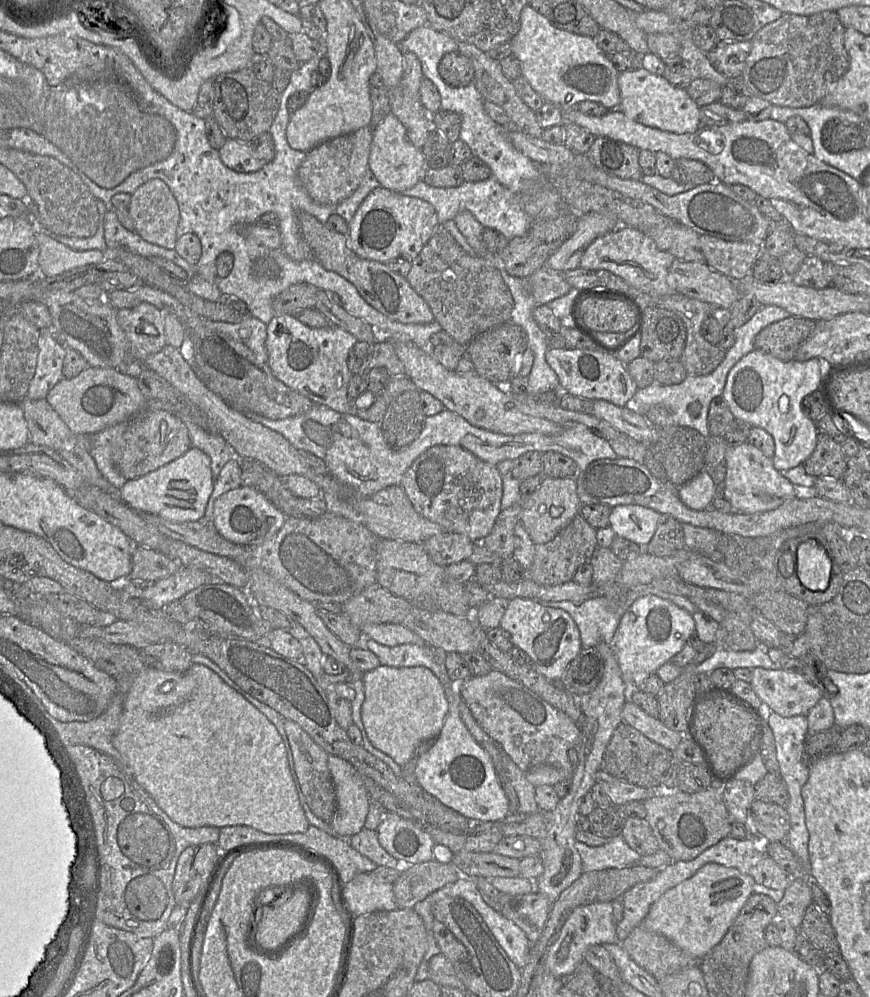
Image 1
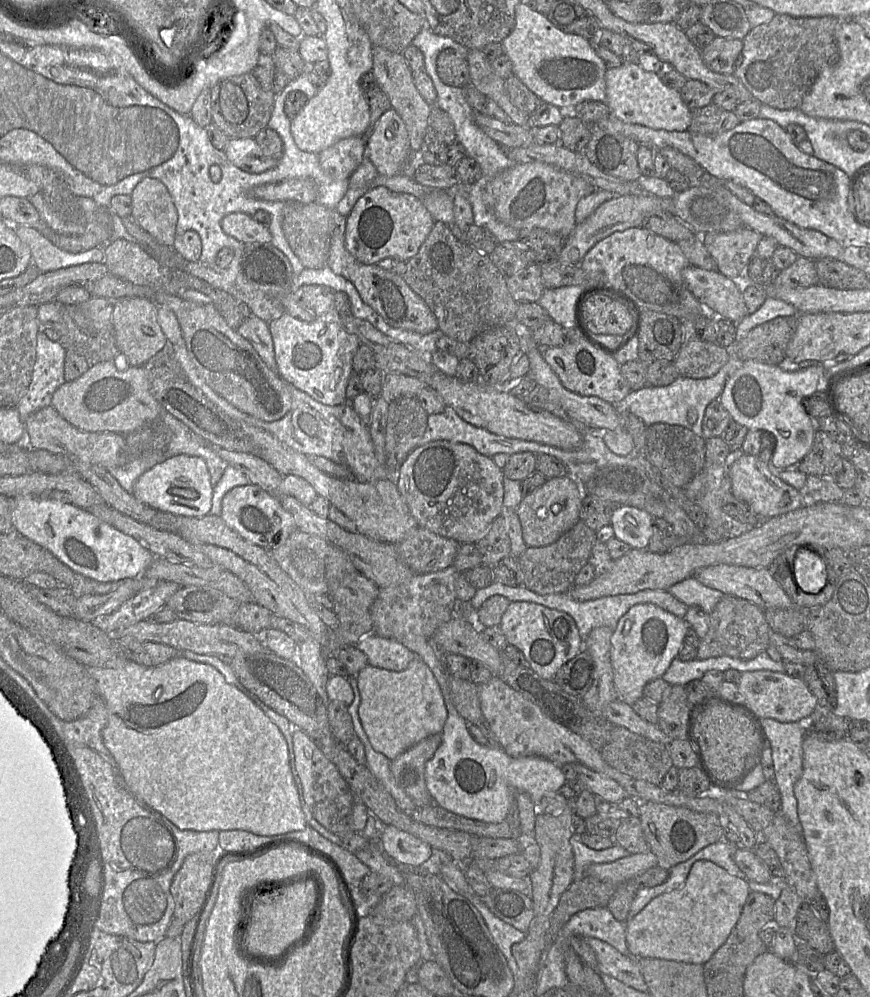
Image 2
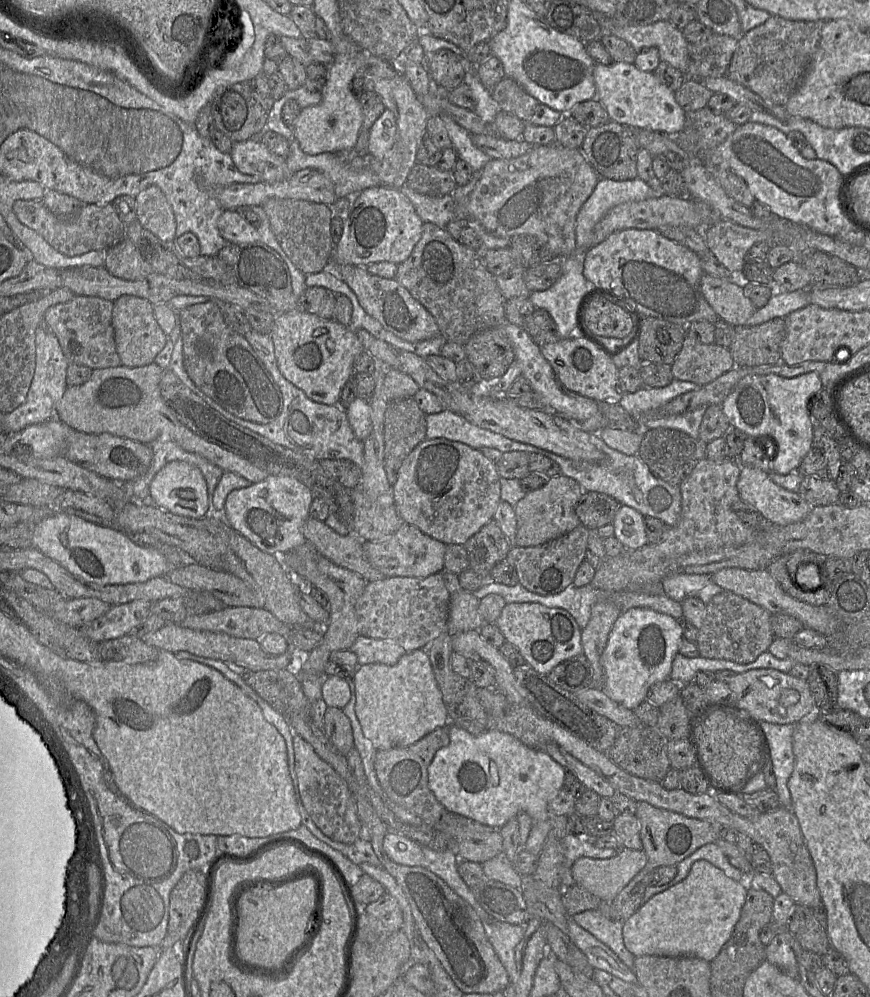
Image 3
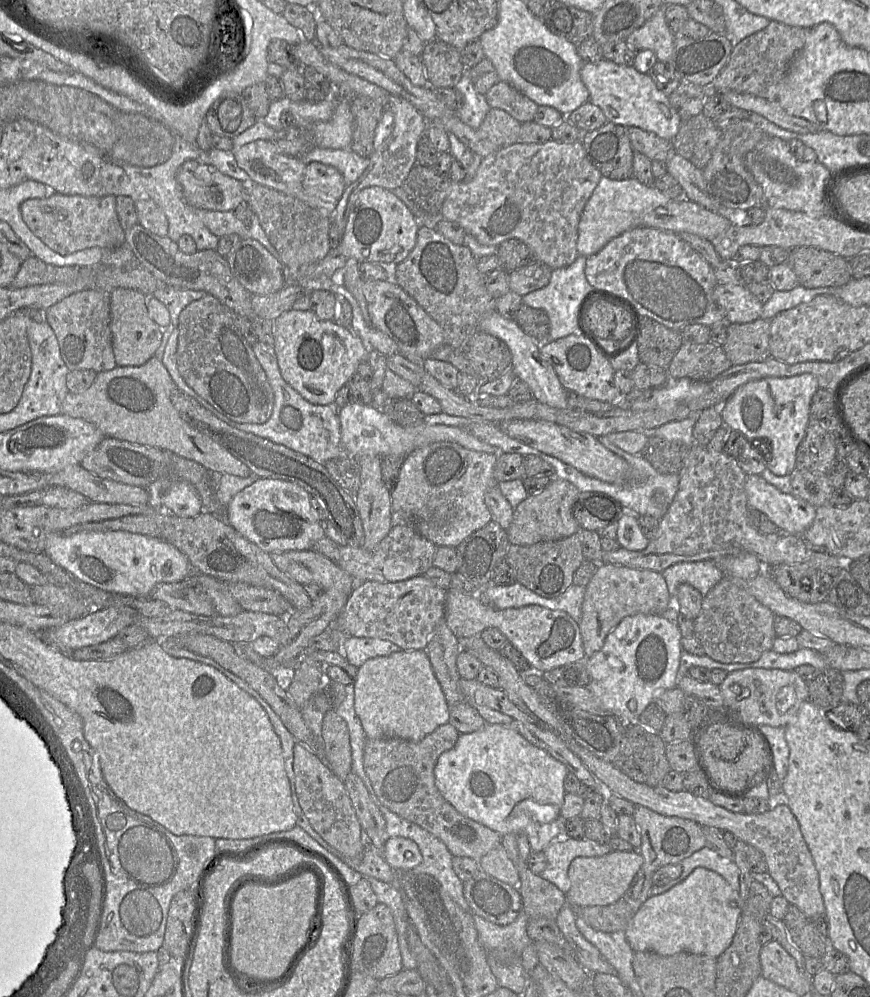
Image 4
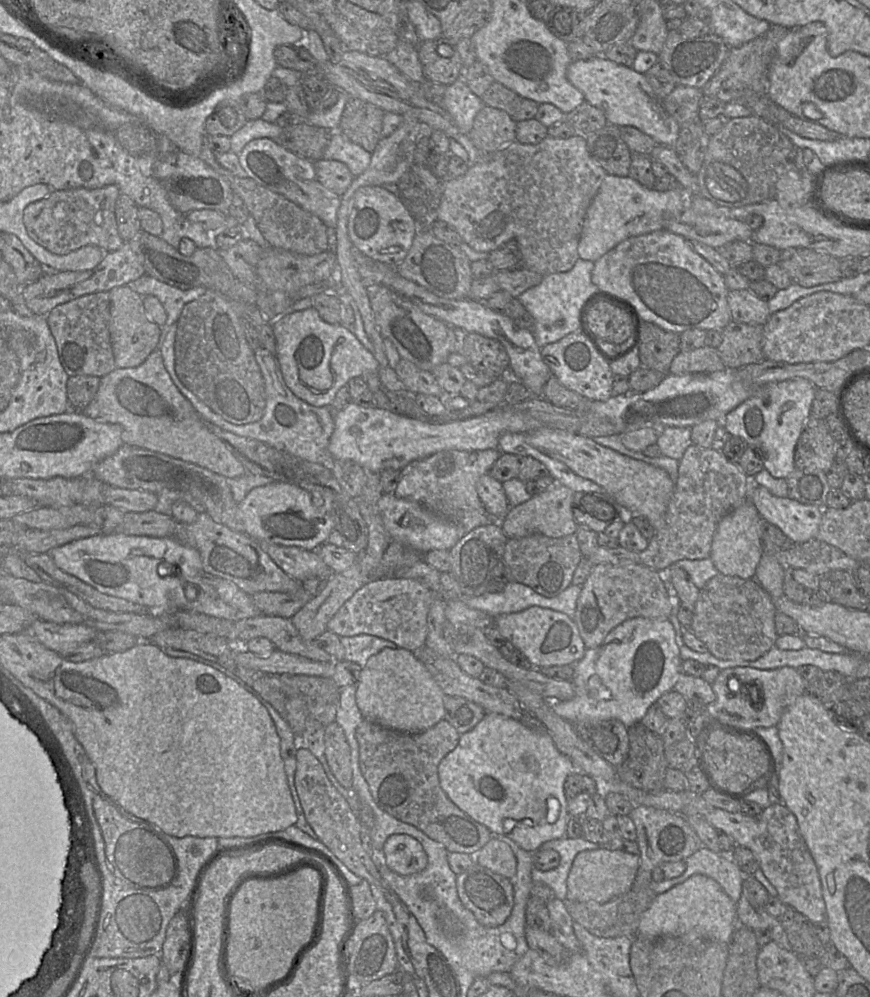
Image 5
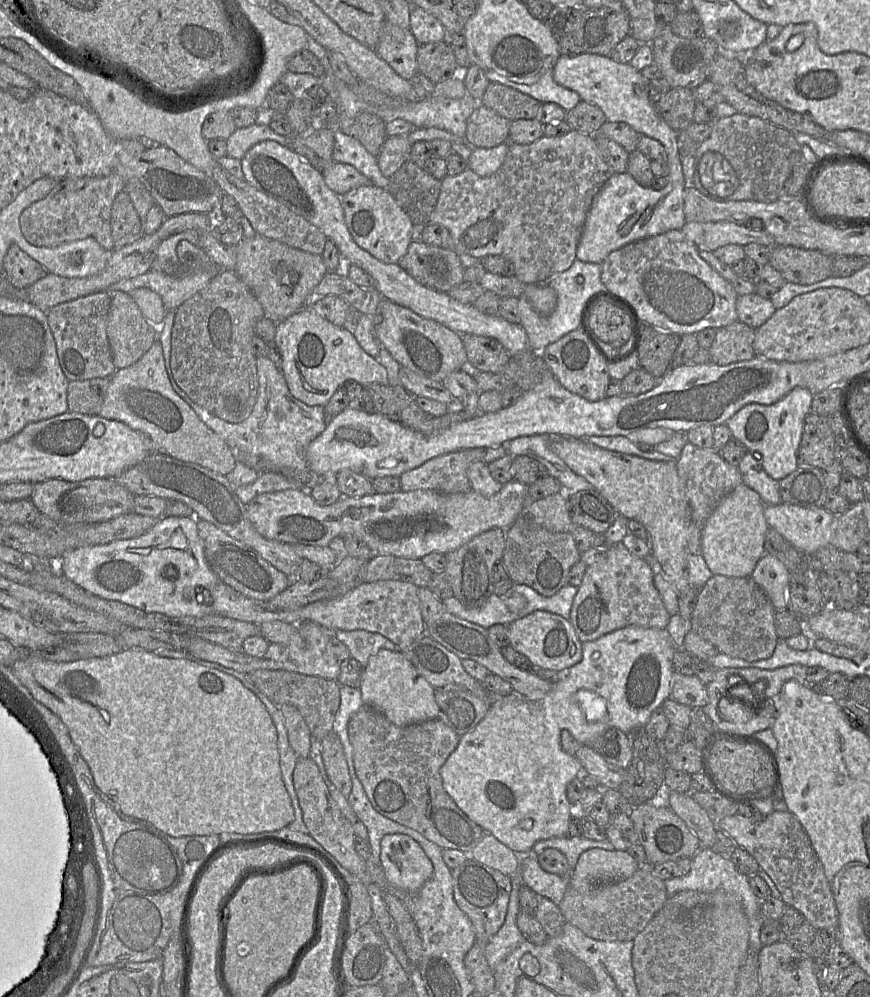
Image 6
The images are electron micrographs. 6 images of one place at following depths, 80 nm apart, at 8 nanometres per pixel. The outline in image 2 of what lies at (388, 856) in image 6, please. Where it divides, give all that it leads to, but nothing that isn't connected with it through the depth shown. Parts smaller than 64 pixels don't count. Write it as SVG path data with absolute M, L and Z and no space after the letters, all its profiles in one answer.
M381 825L381 843L387 855L411 866L427 862L433 852L426 842L392 825Z

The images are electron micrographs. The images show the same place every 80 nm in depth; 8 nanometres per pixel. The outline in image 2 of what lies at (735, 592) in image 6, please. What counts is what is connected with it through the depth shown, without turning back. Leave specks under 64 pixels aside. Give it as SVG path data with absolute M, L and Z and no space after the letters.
M724 595L709 613L709 628L700 639L696 659L729 656L740 660L750 660L770 645L770 627L765 619L764 610L748 600Z

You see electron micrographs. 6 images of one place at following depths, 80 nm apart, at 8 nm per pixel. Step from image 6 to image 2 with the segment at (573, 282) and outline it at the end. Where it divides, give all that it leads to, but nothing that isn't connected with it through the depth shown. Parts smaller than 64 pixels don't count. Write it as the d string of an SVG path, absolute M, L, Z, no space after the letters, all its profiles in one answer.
M564 286L545 288L537 302L558 325L566 329L576 328L576 306L581 294L588 288Z

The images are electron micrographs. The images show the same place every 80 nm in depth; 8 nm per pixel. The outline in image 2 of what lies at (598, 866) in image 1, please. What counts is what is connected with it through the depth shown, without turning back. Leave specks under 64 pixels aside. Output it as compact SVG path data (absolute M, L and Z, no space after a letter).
M573 835L570 838L570 843L575 860L575 880L587 876L586 870L590 864L614 862L630 855L626 849L616 843L603 850L589 848L579 840L578 835Z

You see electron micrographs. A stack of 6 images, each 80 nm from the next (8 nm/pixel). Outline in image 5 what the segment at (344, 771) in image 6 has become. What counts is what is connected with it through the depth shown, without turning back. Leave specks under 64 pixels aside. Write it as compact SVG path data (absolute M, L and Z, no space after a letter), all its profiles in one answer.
M335 721L325 727L324 754L327 764L337 782L346 789L352 789L350 747L344 731Z

